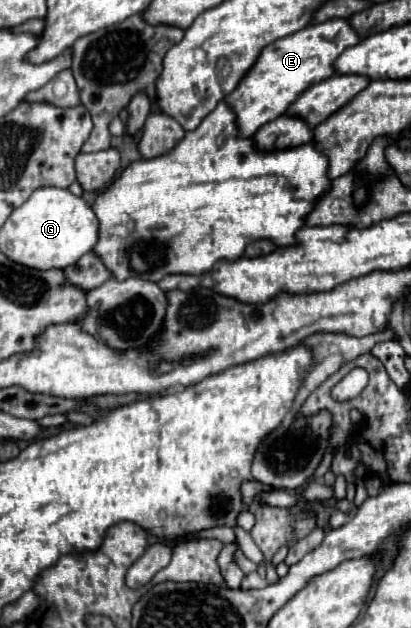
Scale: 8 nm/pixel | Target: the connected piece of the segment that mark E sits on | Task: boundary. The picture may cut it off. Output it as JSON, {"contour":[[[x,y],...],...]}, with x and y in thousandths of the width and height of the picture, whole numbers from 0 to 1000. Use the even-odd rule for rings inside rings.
{"contour":[[[800,30],[786,37],[762,37],[757,43],[742,43],[737,49],[723,49],[718,56],[674,62],[669,68],[659,68],[659,75],[650,75],[650,81],[640,81],[640,88],[630,88],[630,100],[620,100],[620,107],[611,107],[611,113],[586,126],[582,139],[572,139],[572,145],[562,151],[552,151],[552,164],[562,164],[562,170],[572,170],[572,183],[582,183],[582,215],[620,215],[620,209],[640,199],[655,196],[659,189],[674,189],[679,183],[693,183],[693,177],[732,154],[732,148],[742,148],[762,132],[776,132],[786,126],[800,126],[810,119],[820,119],[815,110],[815,97],[820,91],[878,68],[883,59],[869,56],[869,49],[854,43],[854,37],[844,30]]]}

